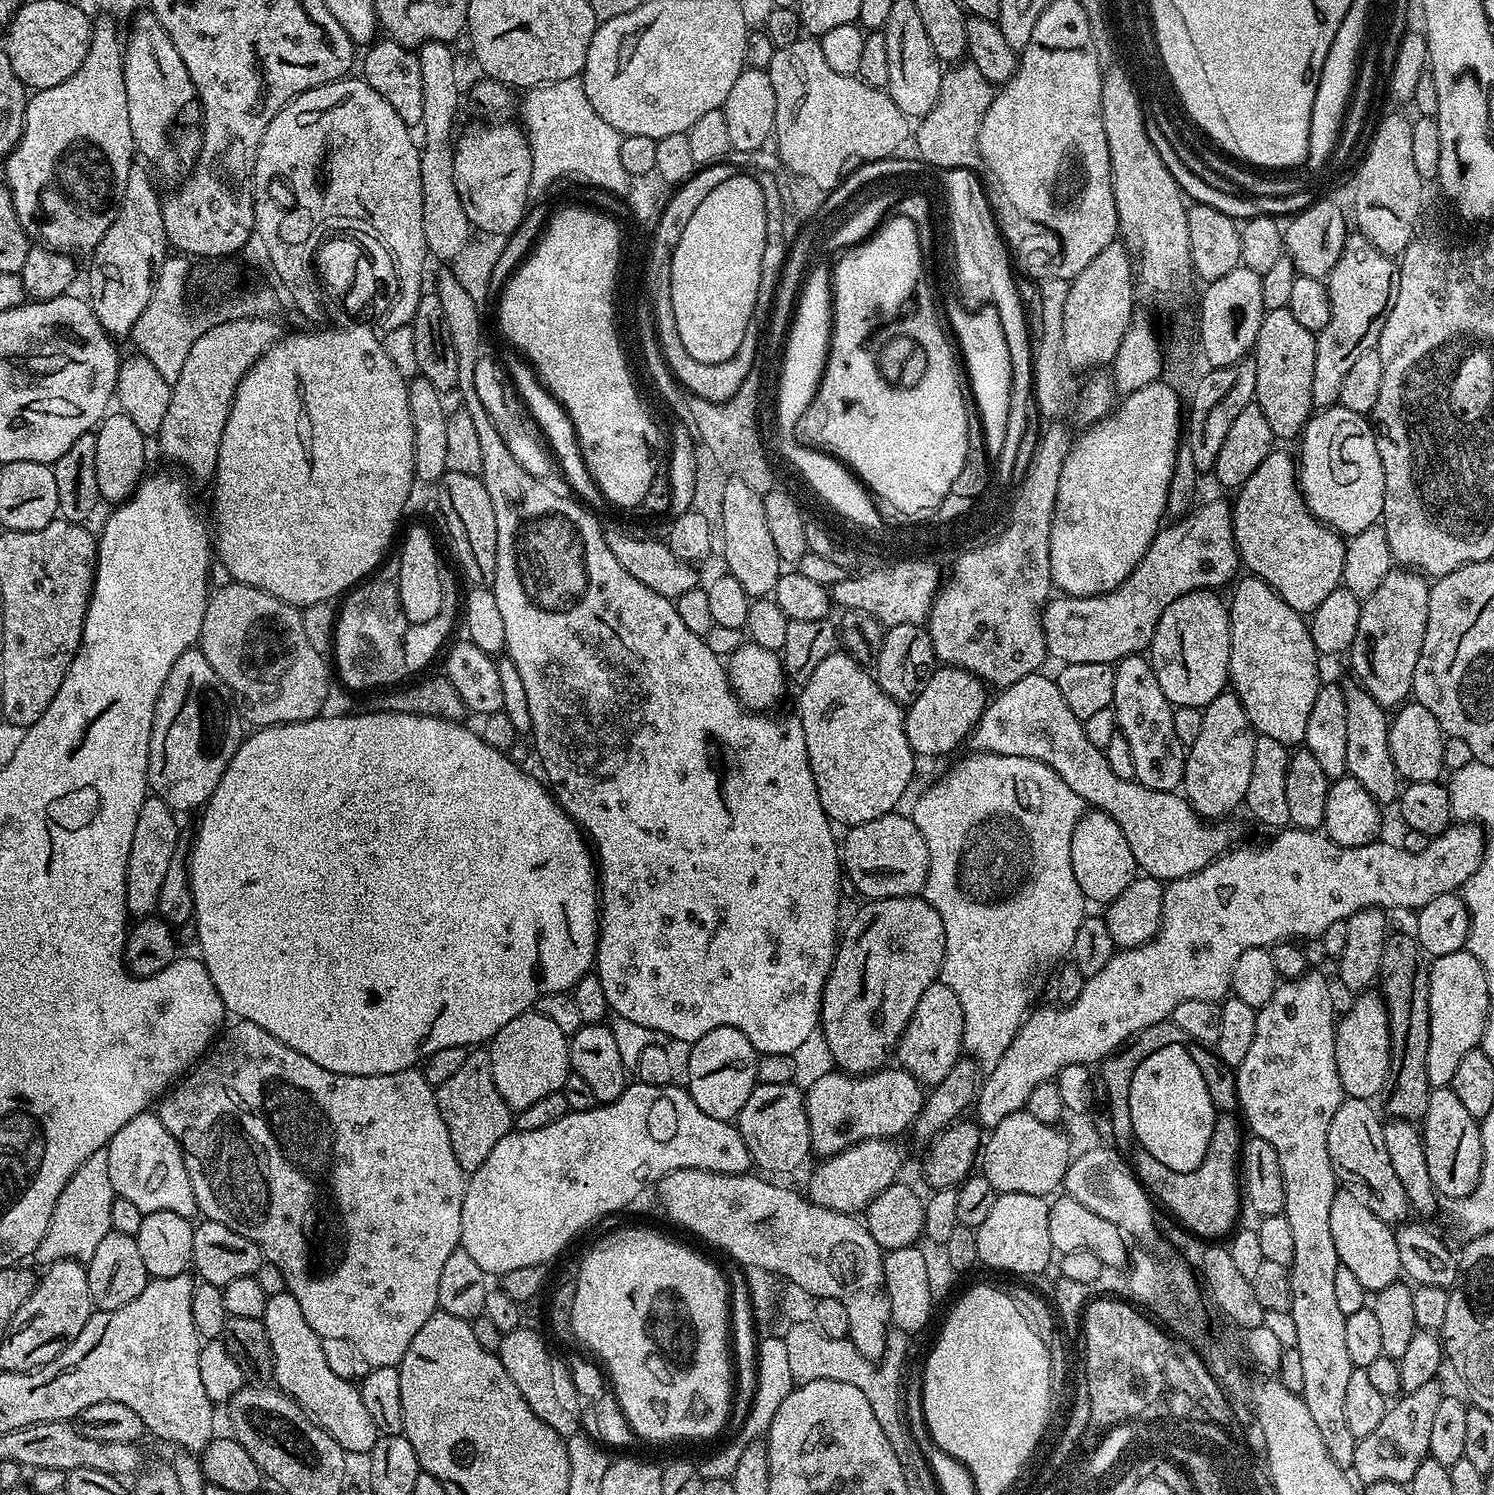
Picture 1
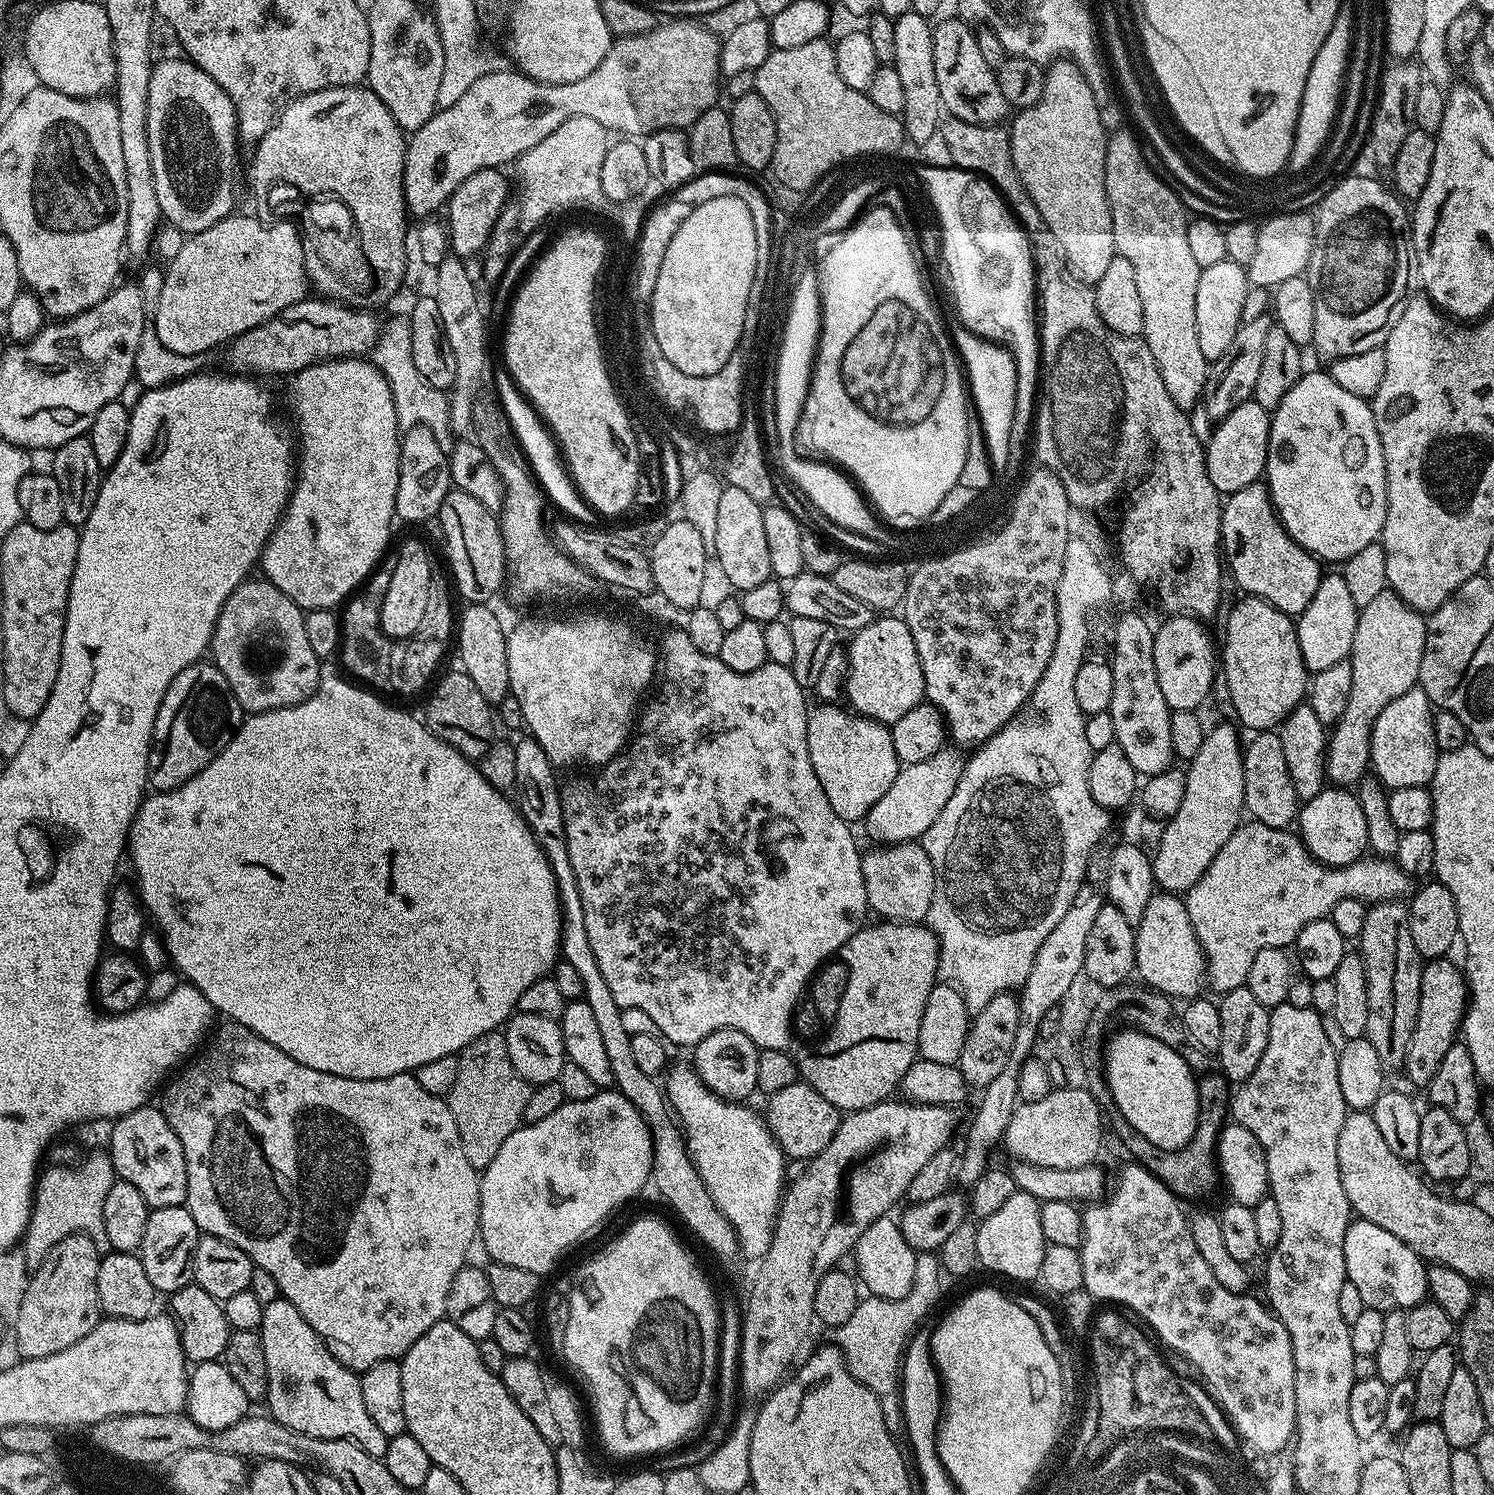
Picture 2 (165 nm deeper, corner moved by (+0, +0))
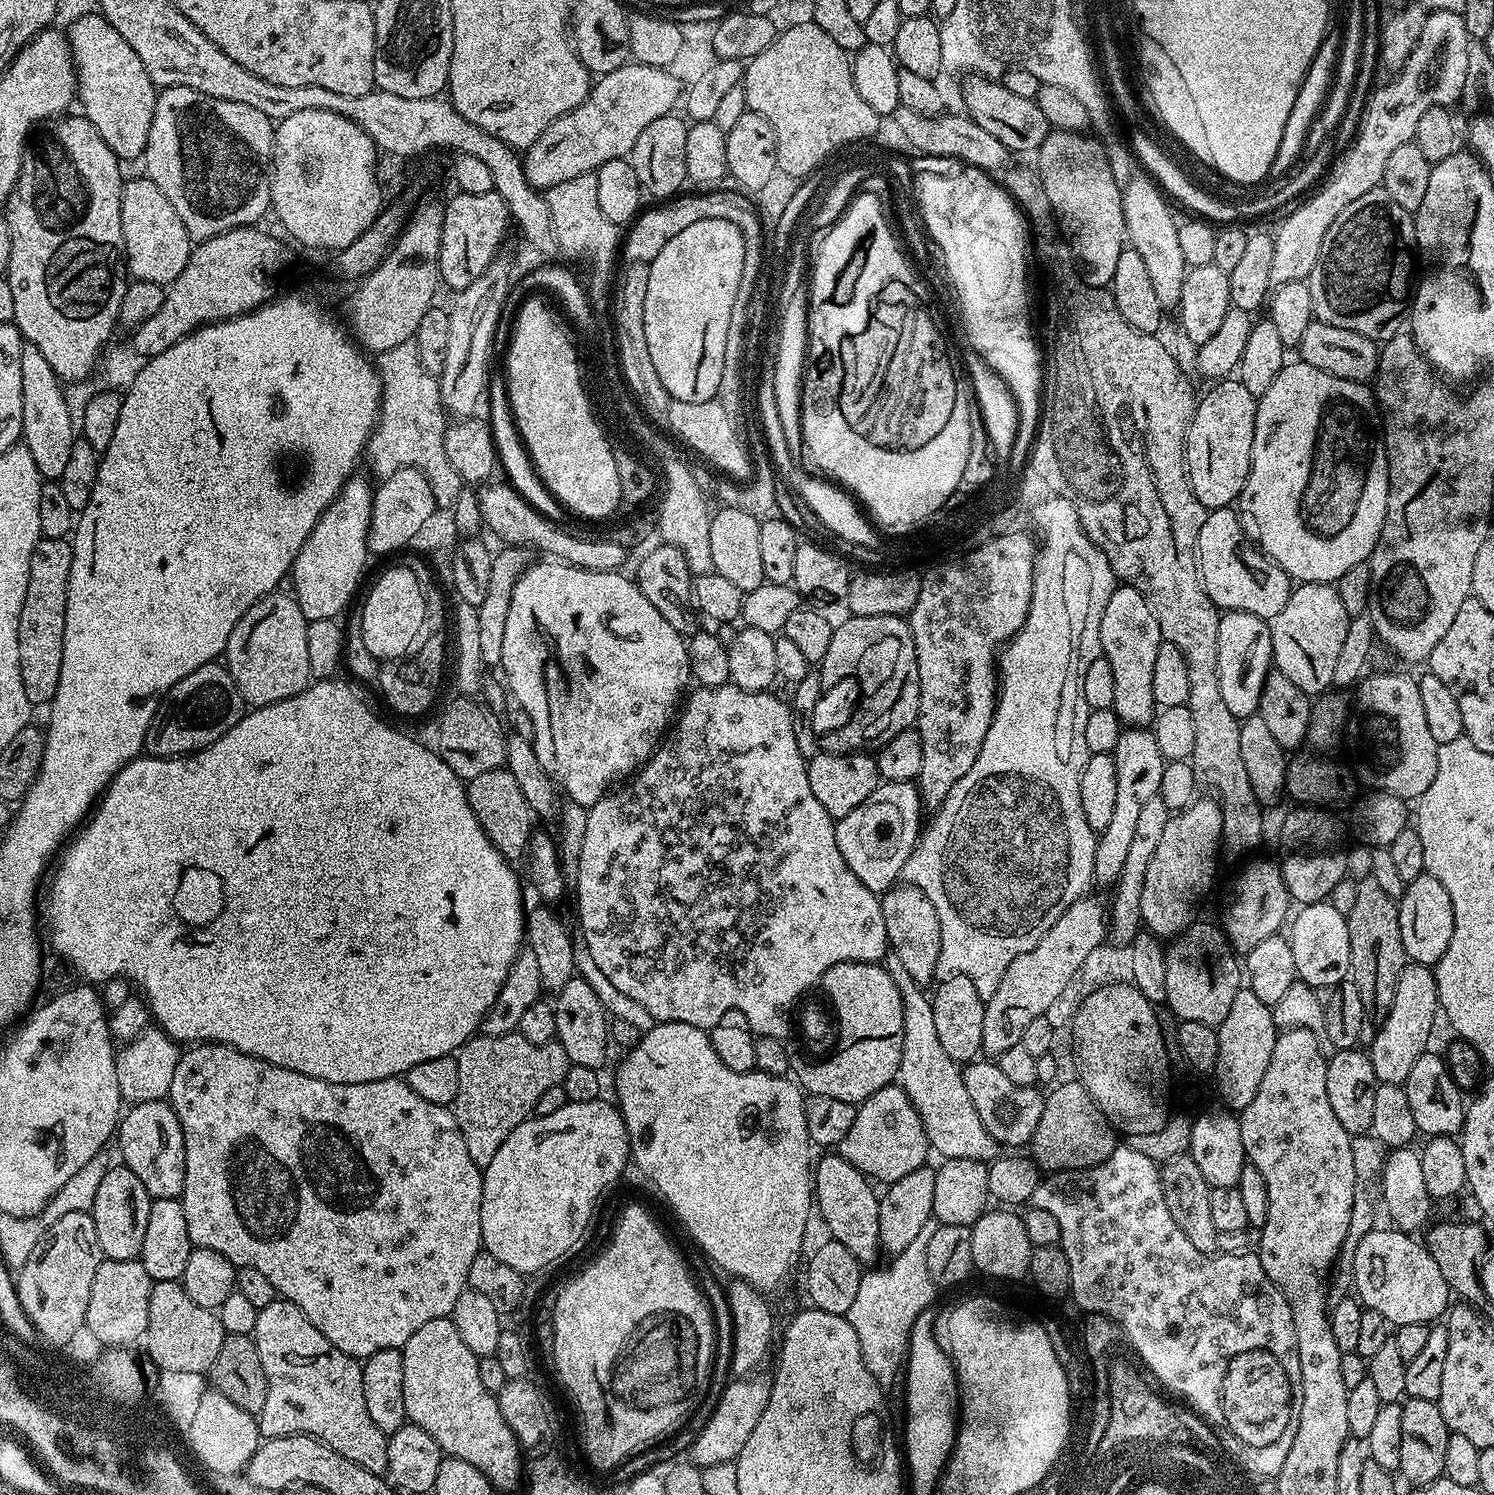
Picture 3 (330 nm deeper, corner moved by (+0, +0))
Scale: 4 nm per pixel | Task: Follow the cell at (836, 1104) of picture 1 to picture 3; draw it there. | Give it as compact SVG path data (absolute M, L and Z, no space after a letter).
M976 1058L963 1065L966 1090L970 1090L970 1098L974 1102L974 1110L978 1110L978 1118L982 1118L982 1126L990 1130L990 1134L1001 1146L1016 1150L1019 1144L1027 1145L1032 1139L1034 1130L1038 1130L1038 1118L1042 1118L1044 1096L1036 1086L1014 1086L1002 1075L1002 1070L988 1058Z

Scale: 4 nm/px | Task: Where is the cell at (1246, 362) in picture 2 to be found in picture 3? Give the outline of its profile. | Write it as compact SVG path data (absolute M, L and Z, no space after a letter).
M1450 10L1429 12L1426 26L1422 26L1422 34L1414 50L1410 50L1408 61L1368 97L1360 131L1356 133L1352 145L1343 149L1340 157L1335 157L1322 183L1311 193L1313 196L1309 200L1301 199L1292 209L1297 208L1274 231L1270 289L1286 286L1286 282L1307 281L1310 270L1314 270L1314 262L1318 262L1318 254L1322 254L1322 238L1326 238L1326 230L1334 226L1334 218L1338 218L1338 214L1342 214L1354 198L1362 198L1362 194L1370 194L1370 190L1383 185L1390 153L1397 146L1415 141L1418 118L1434 106L1446 108L1463 97L1469 43L1470 37L1461 13Z

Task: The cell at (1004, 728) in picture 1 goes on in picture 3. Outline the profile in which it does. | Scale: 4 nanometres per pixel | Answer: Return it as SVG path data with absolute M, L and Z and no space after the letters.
M890 780L877 784L870 798L862 802L862 806L854 806L850 814L835 821L838 850L854 878L858 878L866 890L883 894L901 879L900 871L906 868L910 854L916 849L916 842L922 835L920 812L922 813L922 801L919 787L911 780Z

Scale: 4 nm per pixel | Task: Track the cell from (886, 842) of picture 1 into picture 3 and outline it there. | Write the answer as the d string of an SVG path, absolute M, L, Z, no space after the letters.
M897 883L880 896L882 918L886 918L886 934L891 955L902 962L902 967L914 982L921 986L936 980L936 967L940 953L940 923L934 910L934 902L915 883Z

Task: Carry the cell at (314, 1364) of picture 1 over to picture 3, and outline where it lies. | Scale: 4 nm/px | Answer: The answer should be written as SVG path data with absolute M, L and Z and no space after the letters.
M277 1298L270 1306L259 1309L256 1313L256 1331L254 1333L258 1358L262 1358L262 1370L266 1370L266 1406L258 1414L260 1435L264 1438L273 1436L312 1436L328 1444L338 1454L350 1458L358 1466L374 1474L384 1476L388 1470L388 1436L378 1426L370 1414L366 1414L366 1398L362 1395L362 1364L355 1356L347 1356L338 1346L330 1342L294 1306L294 1302Z

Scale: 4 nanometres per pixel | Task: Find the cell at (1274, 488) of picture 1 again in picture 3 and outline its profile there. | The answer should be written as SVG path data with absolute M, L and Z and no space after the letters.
M1232 506L1211 509L1206 522L1202 522L1202 530L1198 530L1196 539L1196 566L1200 569L1200 581L1204 584L1206 594L1215 602L1217 609L1224 612L1254 614L1258 618L1271 622L1278 614L1278 610L1282 610L1282 606L1286 606L1294 587L1294 581L1286 574L1286 570L1275 566L1247 568L1243 558L1240 557L1240 540L1242 541L1242 533L1237 509Z

